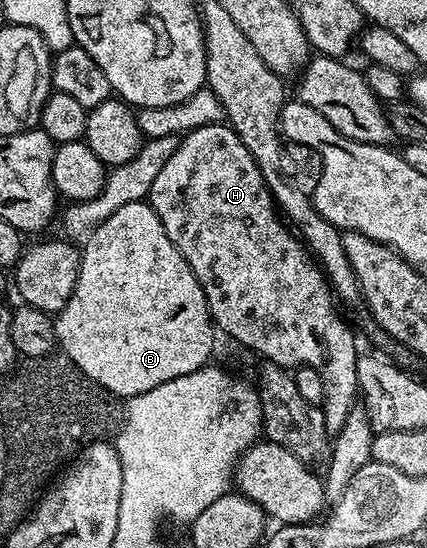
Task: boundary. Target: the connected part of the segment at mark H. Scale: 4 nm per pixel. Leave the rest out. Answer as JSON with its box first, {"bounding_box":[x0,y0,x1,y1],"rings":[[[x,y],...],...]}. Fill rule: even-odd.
{"bounding_box":[146,123,358,434],"rings":[[[227,123],[202,126],[198,130],[187,133],[181,139],[178,150],[174,150],[174,155],[166,161],[166,166],[162,166],[162,170],[158,170],[158,174],[154,178],[154,186],[150,186],[146,200],[147,203],[151,204],[154,214],[158,214],[158,218],[166,230],[166,238],[170,238],[170,242],[174,242],[174,246],[182,254],[182,258],[186,258],[190,270],[194,270],[194,278],[198,278],[198,282],[206,294],[206,302],[208,303],[208,308],[212,311],[215,327],[221,333],[224,331],[226,335],[233,336],[238,343],[245,344],[248,348],[253,348],[258,355],[264,356],[260,358],[263,358],[269,364],[276,364],[280,368],[289,370],[297,368],[318,370],[318,378],[322,378],[322,386],[324,387],[324,402],[322,405],[324,425],[330,434],[340,433],[346,418],[350,415],[358,400],[358,372],[356,370],[358,349],[356,349],[356,336],[348,329],[347,322],[340,317],[339,310],[341,311],[341,309],[334,299],[330,281],[322,271],[320,264],[313,259],[308,248],[293,235],[289,225],[282,219],[281,213],[276,207],[276,202],[273,200],[272,194],[268,191],[266,182],[258,170],[256,160],[250,154],[250,150],[246,150],[242,138],[238,138],[238,134]]]}

